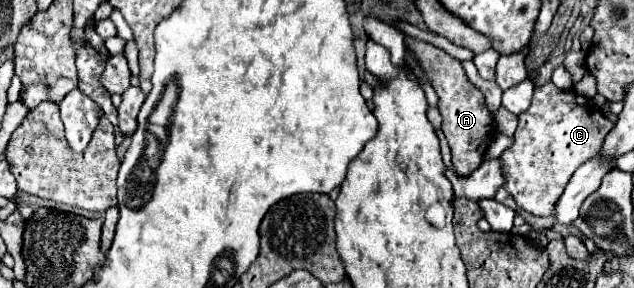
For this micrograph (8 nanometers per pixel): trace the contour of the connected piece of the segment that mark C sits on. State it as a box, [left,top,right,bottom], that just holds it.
[502,83,614,217]

